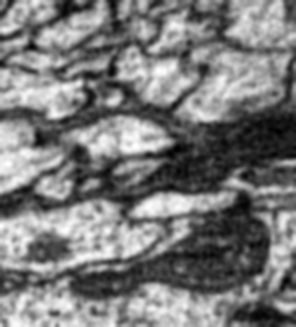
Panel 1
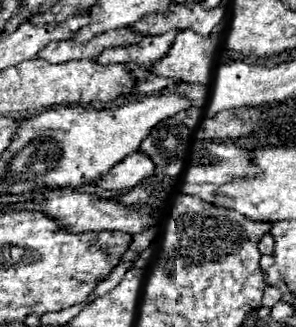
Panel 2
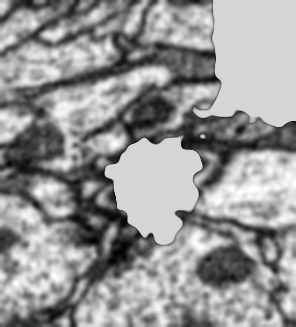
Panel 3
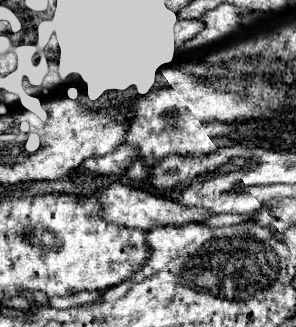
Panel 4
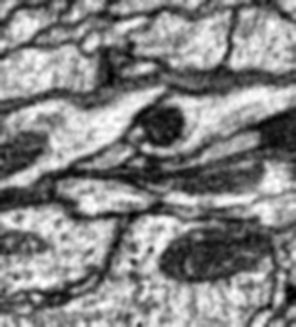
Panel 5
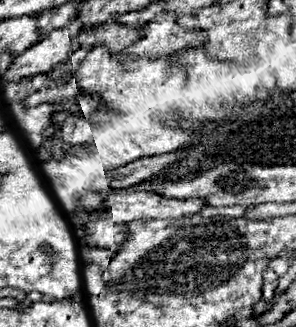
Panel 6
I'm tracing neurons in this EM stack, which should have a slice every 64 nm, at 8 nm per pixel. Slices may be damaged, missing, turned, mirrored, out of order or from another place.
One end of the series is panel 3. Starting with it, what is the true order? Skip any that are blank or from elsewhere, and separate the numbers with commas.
3, 2, 5, 4, 6, 1

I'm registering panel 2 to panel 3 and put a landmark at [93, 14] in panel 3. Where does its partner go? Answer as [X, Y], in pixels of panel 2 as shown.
[105, 36]

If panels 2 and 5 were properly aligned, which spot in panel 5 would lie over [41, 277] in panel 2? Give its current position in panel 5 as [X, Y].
[32, 262]

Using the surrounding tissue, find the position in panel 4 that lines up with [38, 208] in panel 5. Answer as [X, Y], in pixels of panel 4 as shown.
[49, 195]

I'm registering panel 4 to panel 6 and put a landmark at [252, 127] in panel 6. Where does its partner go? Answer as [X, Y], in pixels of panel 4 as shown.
[277, 113]

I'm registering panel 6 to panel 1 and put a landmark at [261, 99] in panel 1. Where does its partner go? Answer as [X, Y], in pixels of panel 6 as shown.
[245, 102]

